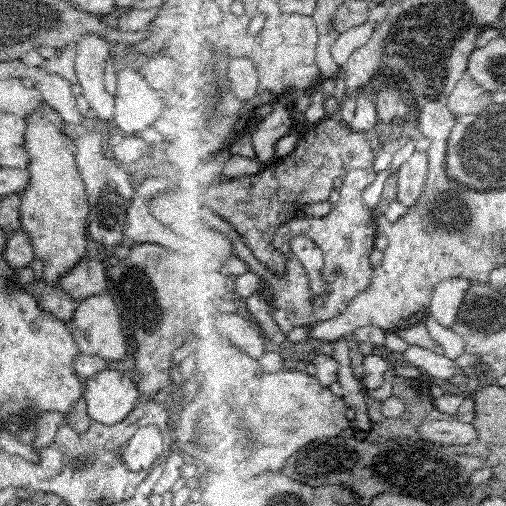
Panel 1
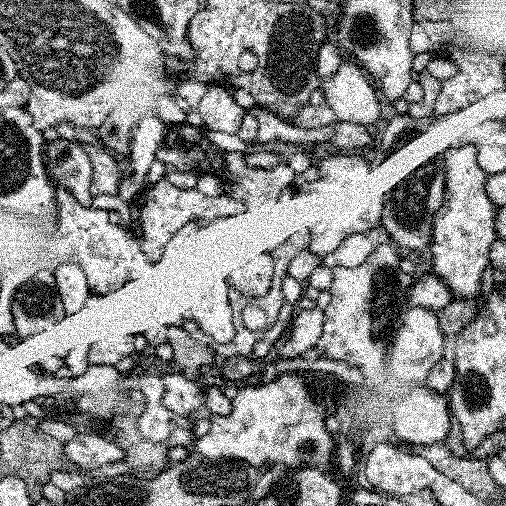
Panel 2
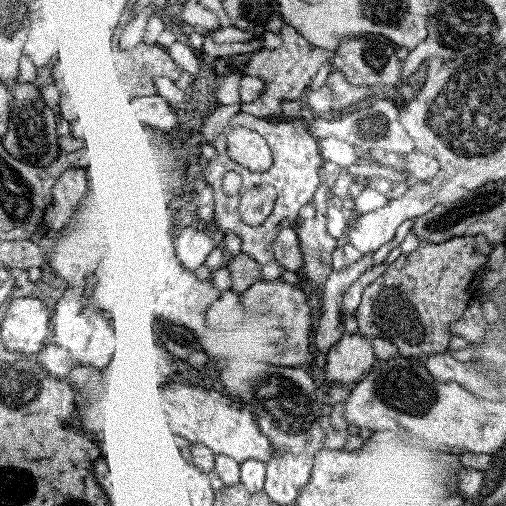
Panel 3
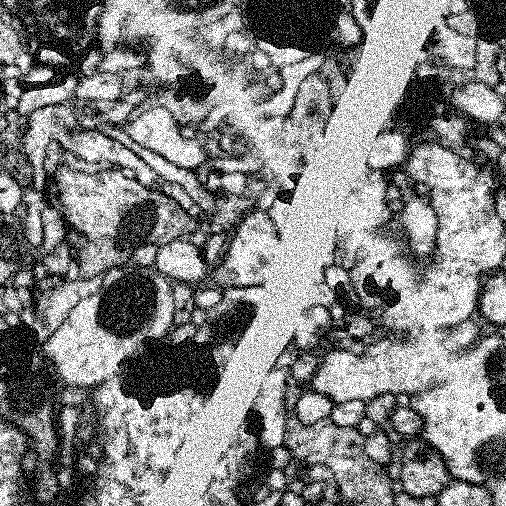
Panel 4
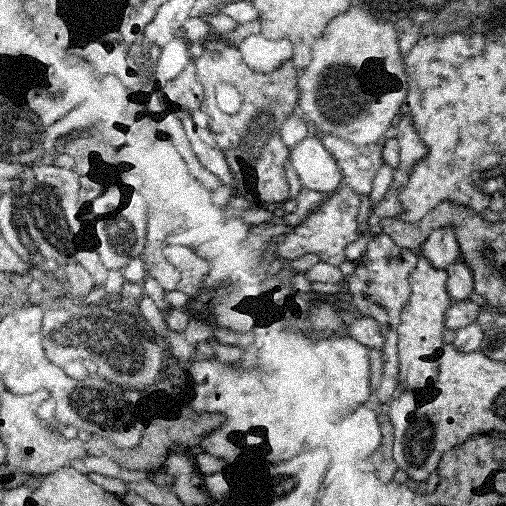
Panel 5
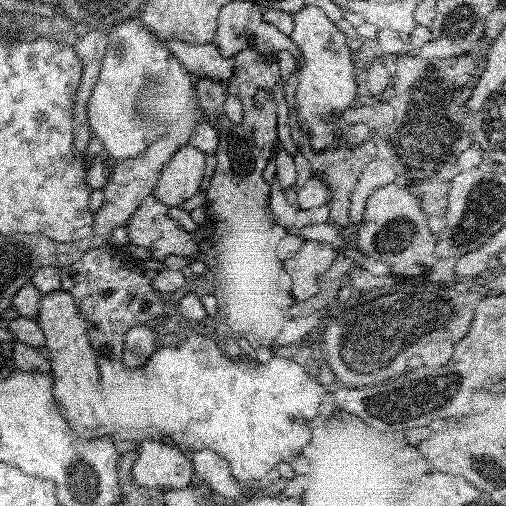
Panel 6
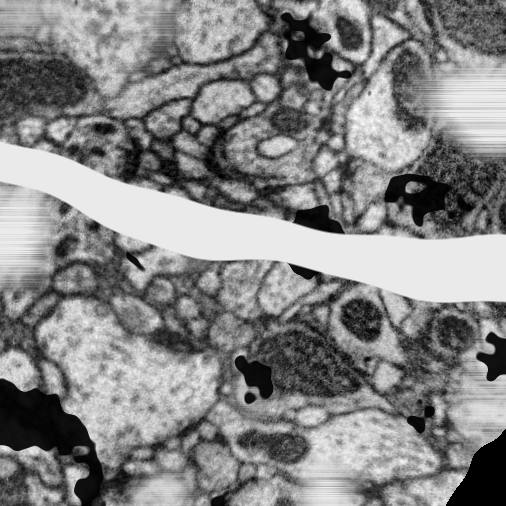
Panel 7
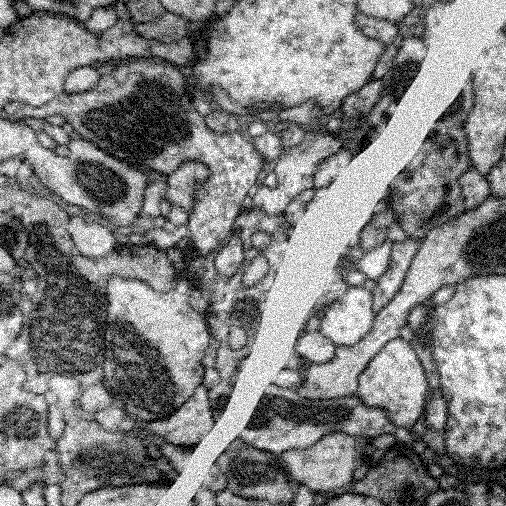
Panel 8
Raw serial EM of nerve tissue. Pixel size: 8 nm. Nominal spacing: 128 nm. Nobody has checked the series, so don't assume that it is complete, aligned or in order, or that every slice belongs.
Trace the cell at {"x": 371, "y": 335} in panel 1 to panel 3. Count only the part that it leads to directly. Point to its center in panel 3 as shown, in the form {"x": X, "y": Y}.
{"x": 251, "y": 88}

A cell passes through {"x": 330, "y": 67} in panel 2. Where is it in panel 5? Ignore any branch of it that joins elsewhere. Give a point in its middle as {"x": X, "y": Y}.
{"x": 294, "y": 130}

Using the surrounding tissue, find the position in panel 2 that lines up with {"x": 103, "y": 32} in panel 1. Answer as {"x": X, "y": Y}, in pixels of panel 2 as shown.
{"x": 377, "y": 15}

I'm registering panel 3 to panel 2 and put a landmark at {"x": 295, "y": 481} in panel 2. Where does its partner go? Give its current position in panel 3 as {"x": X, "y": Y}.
{"x": 13, "y": 204}

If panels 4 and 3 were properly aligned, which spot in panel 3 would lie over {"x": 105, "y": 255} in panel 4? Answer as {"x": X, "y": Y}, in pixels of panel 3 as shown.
{"x": 419, "y": 336}

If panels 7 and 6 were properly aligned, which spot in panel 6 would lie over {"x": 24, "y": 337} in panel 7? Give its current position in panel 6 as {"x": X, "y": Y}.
{"x": 155, "y": 439}

